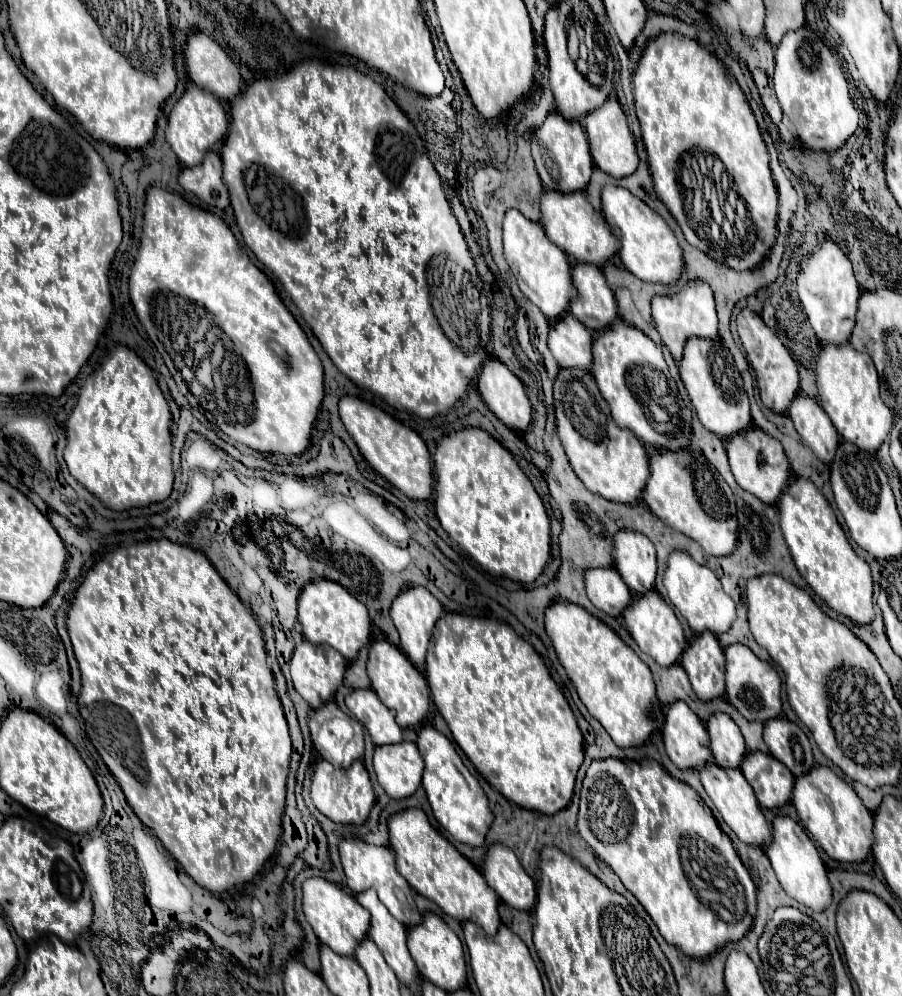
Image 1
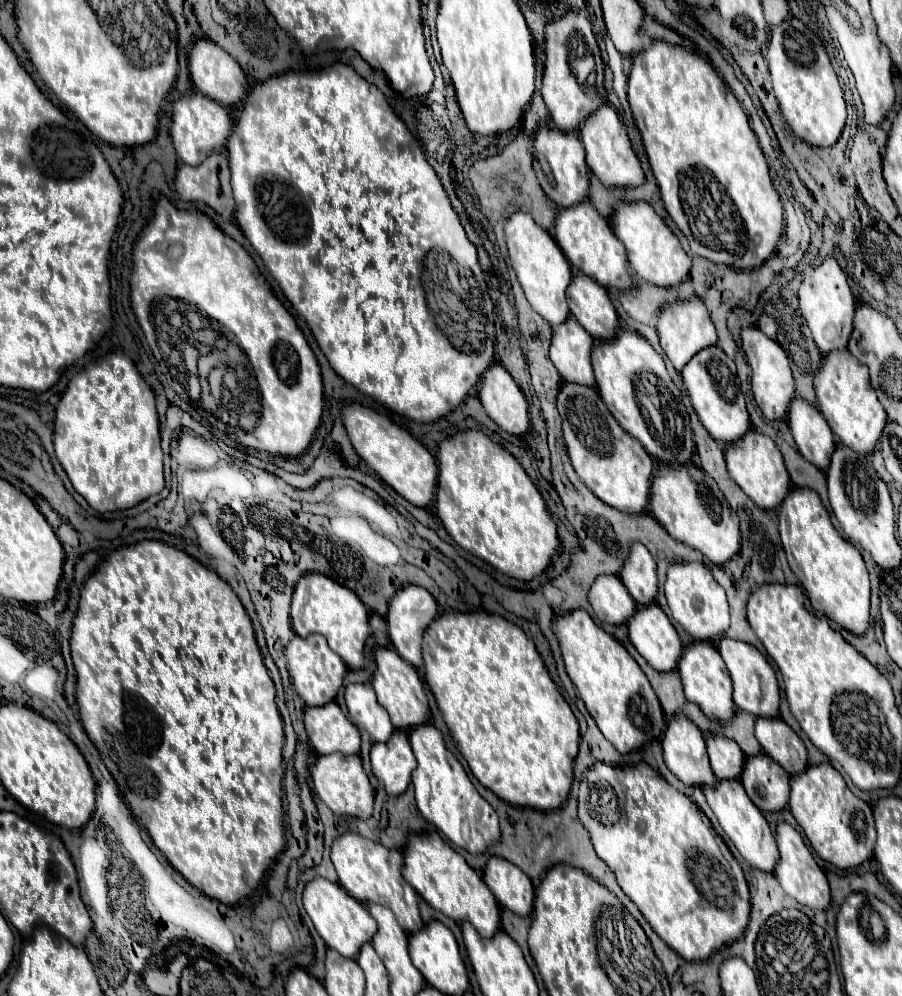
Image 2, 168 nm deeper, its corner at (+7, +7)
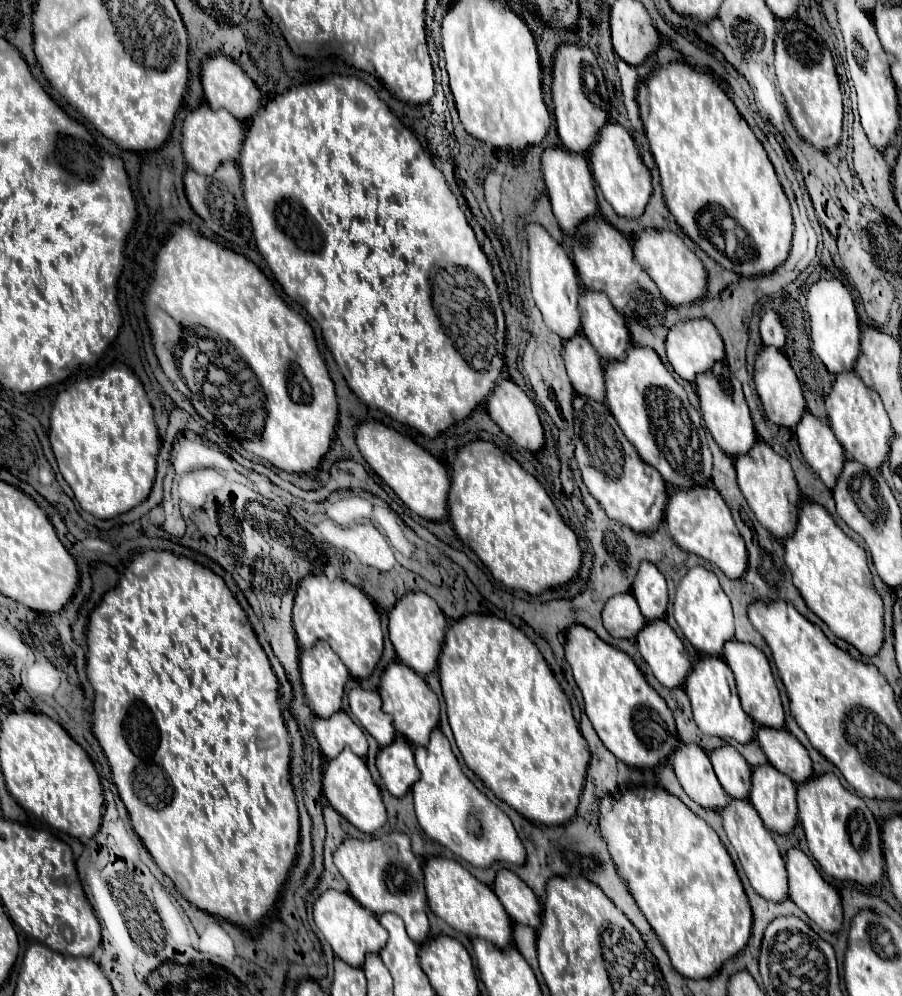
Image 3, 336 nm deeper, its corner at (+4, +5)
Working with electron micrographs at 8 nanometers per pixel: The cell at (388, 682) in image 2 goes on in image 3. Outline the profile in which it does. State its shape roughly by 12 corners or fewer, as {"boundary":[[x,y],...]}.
{"boundary":[[400,662],[382,676],[382,710],[412,746],[426,744],[440,706]]}

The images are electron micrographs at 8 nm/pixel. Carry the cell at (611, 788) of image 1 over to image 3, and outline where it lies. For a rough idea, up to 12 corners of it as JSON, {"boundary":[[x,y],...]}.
{"boundary":[[662,788],[598,830],[674,970],[714,976],[752,912],[718,834]]}

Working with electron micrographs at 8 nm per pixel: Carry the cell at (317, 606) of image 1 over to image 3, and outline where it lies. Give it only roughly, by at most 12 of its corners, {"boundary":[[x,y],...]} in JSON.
{"boundary":[[308,574],[292,622],[302,648],[326,640],[358,680],[382,658],[374,602]]}

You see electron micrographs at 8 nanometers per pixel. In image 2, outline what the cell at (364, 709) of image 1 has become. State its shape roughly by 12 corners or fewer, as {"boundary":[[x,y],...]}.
{"boundary":[[369,682],[345,688],[351,722],[373,742],[387,742],[393,726]]}

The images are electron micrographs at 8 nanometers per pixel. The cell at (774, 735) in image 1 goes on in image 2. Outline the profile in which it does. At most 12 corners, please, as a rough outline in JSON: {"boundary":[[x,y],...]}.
{"boundary":[[757,718],[755,736],[789,774],[807,768],[801,738],[781,718]]}

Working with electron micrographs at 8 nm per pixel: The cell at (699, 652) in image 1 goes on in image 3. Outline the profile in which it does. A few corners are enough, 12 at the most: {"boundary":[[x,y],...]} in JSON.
{"boundary":[[704,656],[684,690],[704,734],[754,740],[732,670]]}

